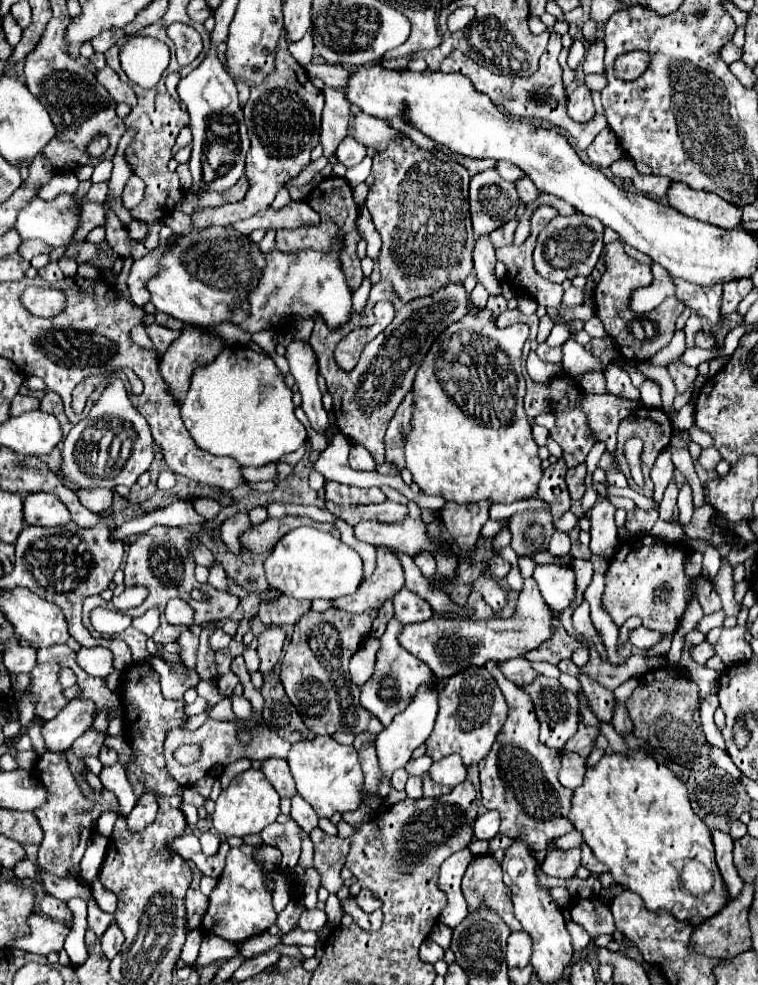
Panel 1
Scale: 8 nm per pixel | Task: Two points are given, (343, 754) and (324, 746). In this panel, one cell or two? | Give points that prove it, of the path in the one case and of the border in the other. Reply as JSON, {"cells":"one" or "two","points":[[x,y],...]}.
{"cells":"one","points":[[329,758]]}

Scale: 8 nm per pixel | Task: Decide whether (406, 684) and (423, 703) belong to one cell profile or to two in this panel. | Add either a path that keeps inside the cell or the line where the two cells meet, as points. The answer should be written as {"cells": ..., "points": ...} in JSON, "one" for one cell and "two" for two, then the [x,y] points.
{"cells":"two","points":[[384,727],[388,727],[393,722],[393,719],[407,708],[407,705],[418,695],[418,690],[422,686],[432,686],[437,677]]}

